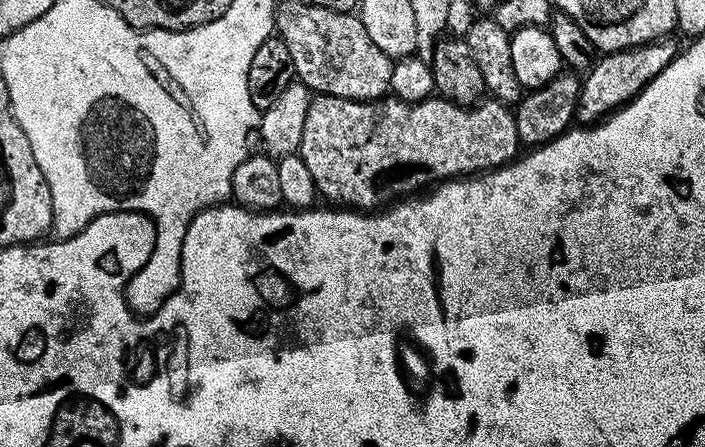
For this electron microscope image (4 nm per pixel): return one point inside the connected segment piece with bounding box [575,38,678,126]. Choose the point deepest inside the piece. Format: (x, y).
(615, 78)

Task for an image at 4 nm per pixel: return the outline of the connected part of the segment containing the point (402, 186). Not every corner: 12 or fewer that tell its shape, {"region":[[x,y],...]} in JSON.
{"region":[[316,94],[298,154],[325,201],[376,210],[510,164],[499,100]]}

